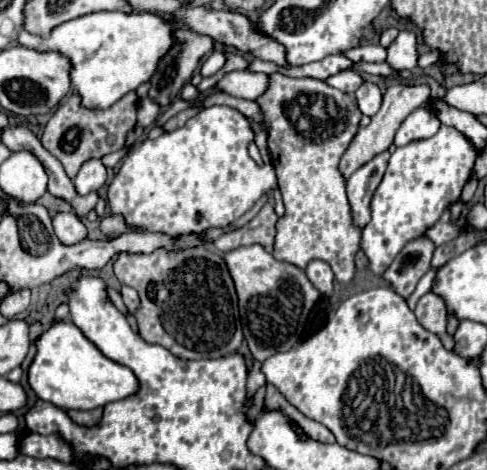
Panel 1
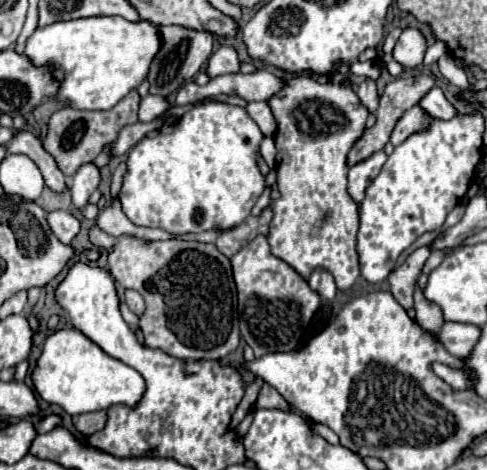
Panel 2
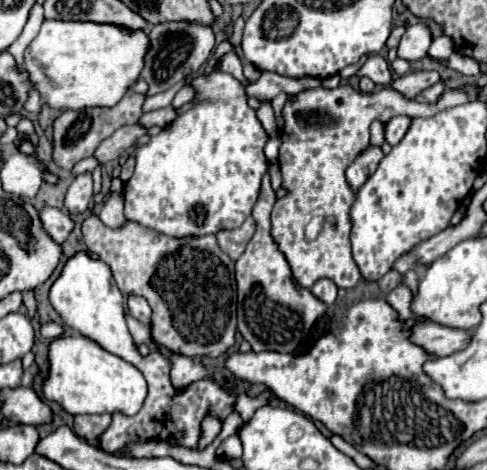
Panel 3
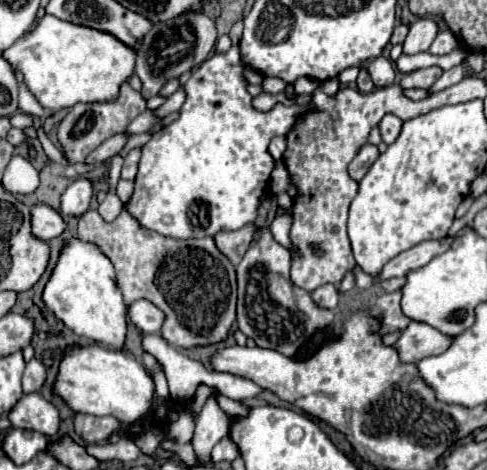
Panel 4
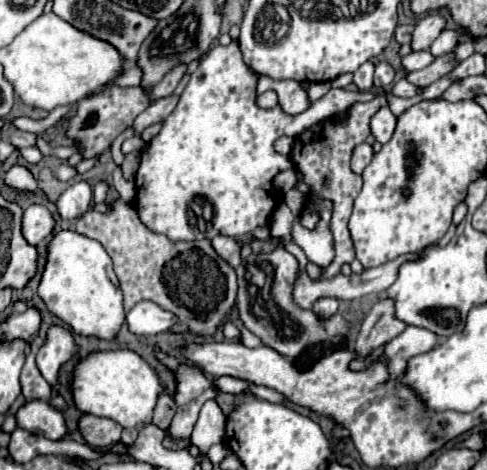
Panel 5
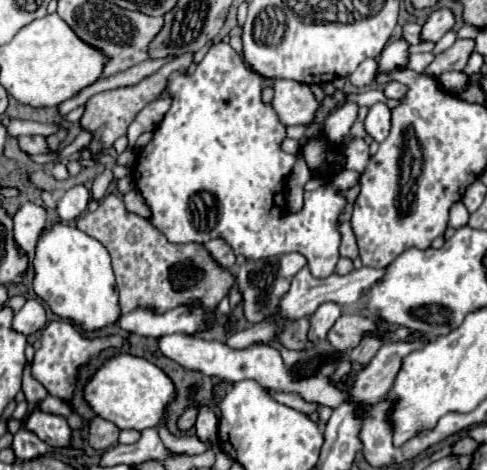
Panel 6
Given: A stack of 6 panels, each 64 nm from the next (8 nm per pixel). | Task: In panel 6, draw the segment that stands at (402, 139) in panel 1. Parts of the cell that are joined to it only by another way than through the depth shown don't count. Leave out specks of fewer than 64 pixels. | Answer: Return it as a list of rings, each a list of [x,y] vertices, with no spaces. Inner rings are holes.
[[[378,102],[374,106],[370,106],[370,112],[364,120],[364,128],[366,132],[376,140],[376,142],[384,142],[388,138],[392,126],[392,116],[390,116],[390,108],[384,102]]]

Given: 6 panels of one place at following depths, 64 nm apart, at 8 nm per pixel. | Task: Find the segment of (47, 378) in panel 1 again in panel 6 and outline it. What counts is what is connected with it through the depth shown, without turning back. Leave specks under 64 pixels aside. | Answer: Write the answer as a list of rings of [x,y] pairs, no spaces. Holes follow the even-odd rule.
[[[116,354],[108,358],[84,386],[86,404],[104,420],[114,422],[120,430],[124,428],[144,430],[158,426],[162,410],[172,400],[172,396],[174,396],[172,380],[152,362],[132,354]]]

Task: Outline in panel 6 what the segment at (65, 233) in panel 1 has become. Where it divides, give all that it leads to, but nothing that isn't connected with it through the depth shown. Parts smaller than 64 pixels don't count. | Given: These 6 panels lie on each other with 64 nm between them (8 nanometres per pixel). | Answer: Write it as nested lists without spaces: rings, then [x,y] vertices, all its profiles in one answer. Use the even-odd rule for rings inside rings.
[[[32,202],[24,204],[14,214],[14,238],[16,238],[18,246],[24,252],[34,254],[36,240],[40,240],[40,232],[44,232],[46,226],[48,226],[46,210],[38,204],[32,204]]]

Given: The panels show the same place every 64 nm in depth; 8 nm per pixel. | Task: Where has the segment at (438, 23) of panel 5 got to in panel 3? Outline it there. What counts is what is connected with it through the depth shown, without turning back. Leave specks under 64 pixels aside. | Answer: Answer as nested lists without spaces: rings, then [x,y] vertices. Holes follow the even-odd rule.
[[[424,24],[408,26],[400,44],[398,44],[398,58],[408,62],[418,62],[426,58],[426,52],[430,48],[430,30]]]

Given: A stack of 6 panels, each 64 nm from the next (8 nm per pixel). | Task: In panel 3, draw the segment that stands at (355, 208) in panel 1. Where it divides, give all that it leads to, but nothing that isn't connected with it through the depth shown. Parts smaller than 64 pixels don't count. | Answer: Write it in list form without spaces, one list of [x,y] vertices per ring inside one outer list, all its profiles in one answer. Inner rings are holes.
[[[370,146],[350,164],[350,168],[346,170],[346,180],[354,192],[358,192],[364,180],[368,180],[372,172],[376,172],[376,164],[380,164],[382,158],[384,158],[384,152],[378,146]]]

